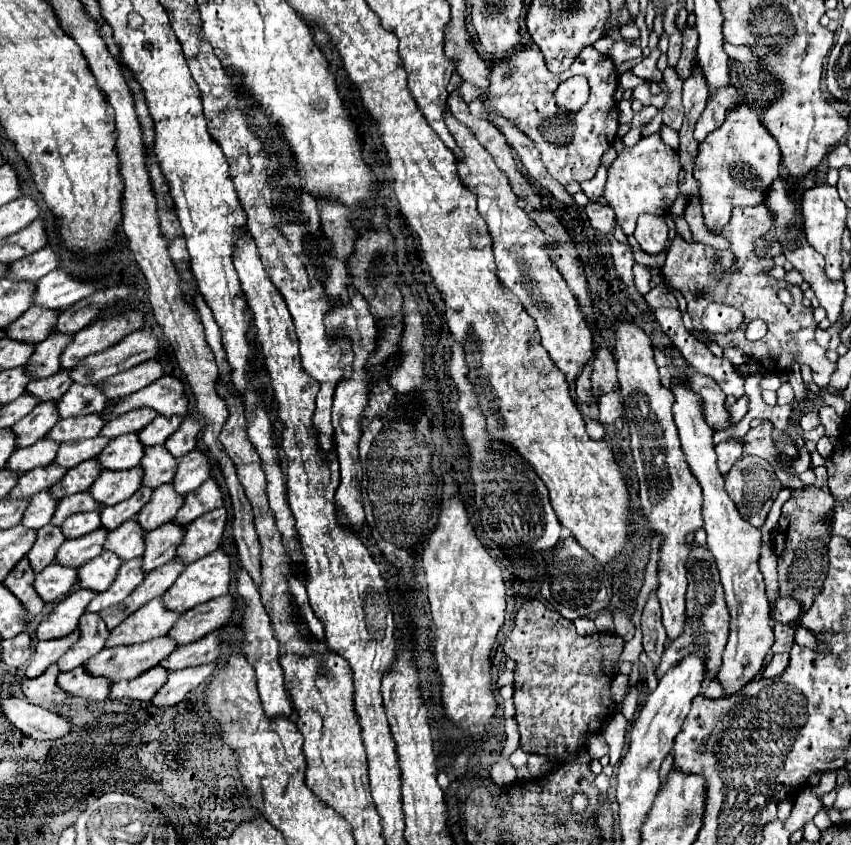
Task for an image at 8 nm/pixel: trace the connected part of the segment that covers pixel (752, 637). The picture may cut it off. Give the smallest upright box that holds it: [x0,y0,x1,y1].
[672,382,774,698]

